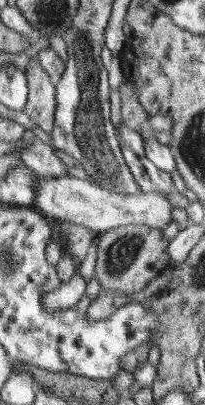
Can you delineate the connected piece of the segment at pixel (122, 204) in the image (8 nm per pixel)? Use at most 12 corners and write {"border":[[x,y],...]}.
{"border":[[37,176],[32,206],[96,234],[164,230],[173,205],[88,180]]}

